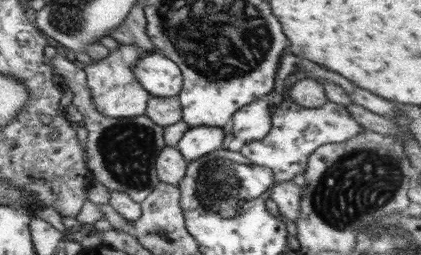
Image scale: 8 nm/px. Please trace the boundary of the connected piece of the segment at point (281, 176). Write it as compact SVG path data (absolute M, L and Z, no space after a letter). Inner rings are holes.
M292 101L272 108L272 126L263 139L246 143L241 153L254 164L273 170L275 182L292 182L297 174L304 174L308 157L319 146L340 144L359 137L364 127L348 112L345 105L328 101L318 107L303 107Z

